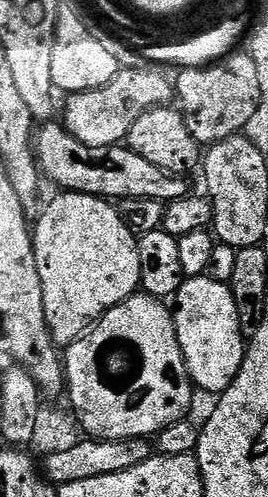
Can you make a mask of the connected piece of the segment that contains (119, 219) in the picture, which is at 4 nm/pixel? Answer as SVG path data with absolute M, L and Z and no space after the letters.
M63 191L44 209L39 224L34 224L33 238L47 324L60 348L70 347L88 328L98 323L105 312L140 290L139 241L136 232L123 218L122 210L114 202L100 199L98 195L83 195L80 191Z

